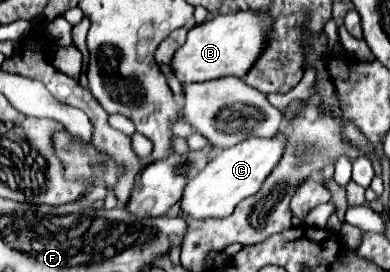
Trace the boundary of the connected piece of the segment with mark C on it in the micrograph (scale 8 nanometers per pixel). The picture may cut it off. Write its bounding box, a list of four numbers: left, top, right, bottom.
[182,134,286,218]

